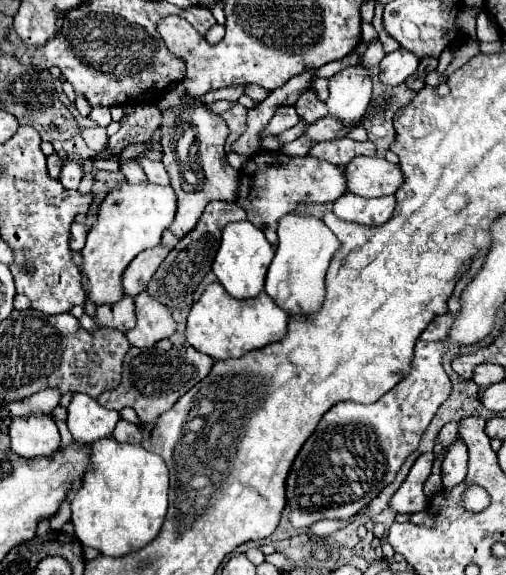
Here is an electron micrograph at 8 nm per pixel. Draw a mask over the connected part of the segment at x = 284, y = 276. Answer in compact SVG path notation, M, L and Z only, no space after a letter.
M299 213L285 215L279 221L277 233L279 233L279 243L275 249L275 259L267 273L265 293L289 317L293 315L313 317L323 305L325 273L335 249L339 249L339 241L321 219L315 219L311 215L299 215Z

